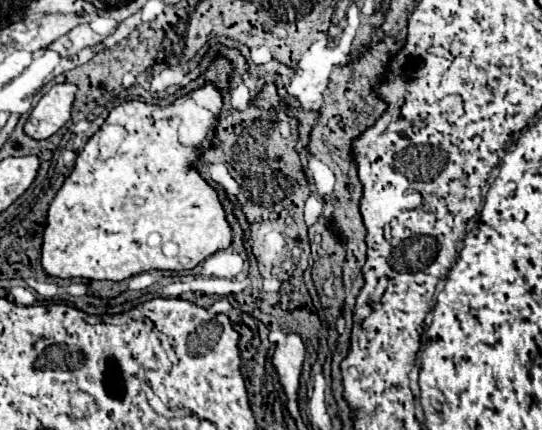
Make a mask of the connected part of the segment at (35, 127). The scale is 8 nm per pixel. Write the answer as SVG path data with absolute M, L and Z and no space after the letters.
M54 84L28 116L24 124L26 134L34 140L44 140L56 134L70 118L76 90L74 84Z

